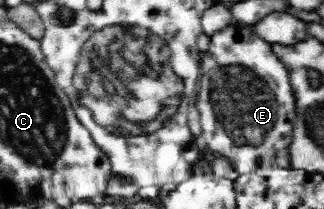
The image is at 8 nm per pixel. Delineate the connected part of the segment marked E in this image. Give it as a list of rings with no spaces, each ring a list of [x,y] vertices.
[[[232,24],[213,34],[207,51],[202,54],[204,56],[200,60],[200,66],[204,76],[200,78],[202,88],[196,108],[202,126],[201,136],[207,142],[207,147],[229,160],[232,176],[254,172],[260,166],[290,168],[288,146],[292,144],[298,106],[288,69],[276,56],[272,45],[252,32],[252,26]]]

